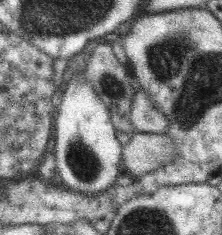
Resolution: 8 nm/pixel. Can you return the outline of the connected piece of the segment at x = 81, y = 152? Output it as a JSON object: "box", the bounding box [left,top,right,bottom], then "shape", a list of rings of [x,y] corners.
{"box":[54,70,124,194],"shape":[[[84,70],[70,74],[58,104],[54,149],[63,186],[85,194],[106,192],[121,176],[124,154],[124,145],[117,139],[118,129],[113,123],[112,111],[85,77]]]}

